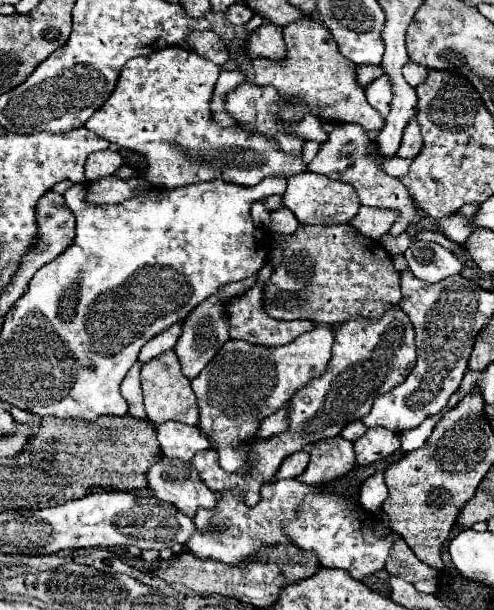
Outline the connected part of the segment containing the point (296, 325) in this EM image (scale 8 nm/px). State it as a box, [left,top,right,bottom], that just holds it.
[228,265,314,347]

